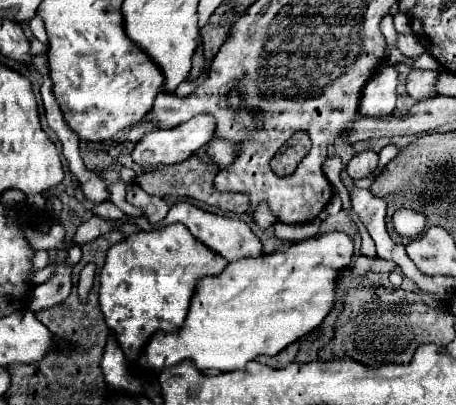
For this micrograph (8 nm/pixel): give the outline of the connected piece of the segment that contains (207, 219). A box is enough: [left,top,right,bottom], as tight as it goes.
[131,201,263,261]

